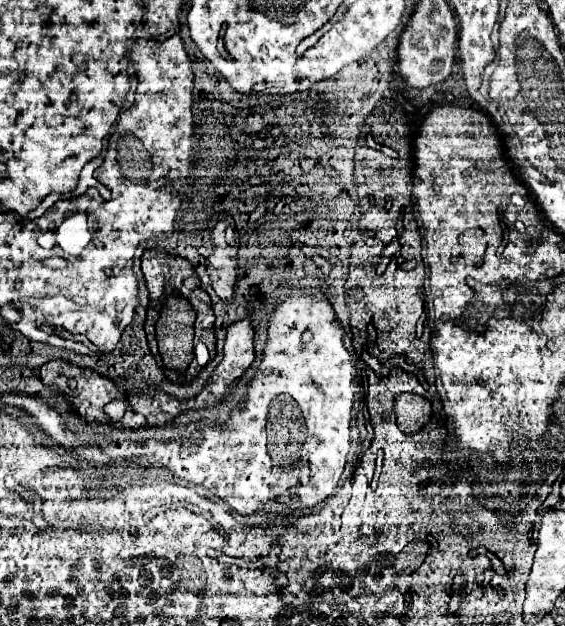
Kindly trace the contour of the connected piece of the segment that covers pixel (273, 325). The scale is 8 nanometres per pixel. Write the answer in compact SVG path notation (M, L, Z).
M292 292L286 300L282 300L280 304L276 304L276 308L272 310L270 314L270 320L268 320L268 340L266 340L266 346L264 346L264 358L260 362L260 368L256 372L256 376L248 382L248 394L242 402L238 402L238 408L230 410L228 414L228 420L220 422L220 424L212 424L210 420L200 420L200 422L188 422L186 426L182 426L180 430L180 442L178 440L166 440L166 442L158 442L158 440L148 440L148 442L134 442L134 444L128 444L124 446L124 442L120 444L108 444L108 442L102 442L102 444L80 444L80 446L74 446L78 450L78 454L88 460L88 462L102 462L102 460L108 460L108 458L136 458L142 466L166 466L168 470L172 470L174 476L182 476L194 484L200 484L204 488L210 488L216 496L224 498L236 512L240 514L252 514L260 508L260 502L264 500L278 500L278 502L284 502L288 504L288 508L296 510L296 508L310 508L318 502L322 502L324 498L332 496L342 472L344 472L344 466L346 466L346 454L350 450L350 420L352 420L352 404L354 404L354 366L352 366L352 360L350 360L350 354L348 350L344 348L344 328L340 326L338 322L338 316L334 312L334 306L330 304L330 300L326 298L324 292L316 292L316 294L302 294L302 292Z

